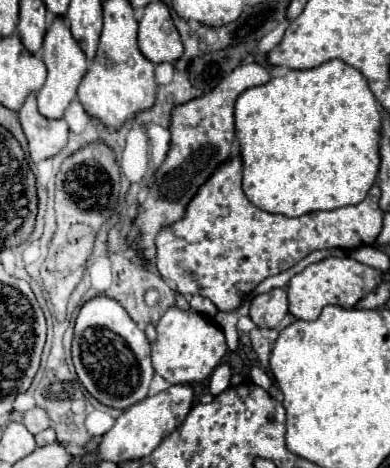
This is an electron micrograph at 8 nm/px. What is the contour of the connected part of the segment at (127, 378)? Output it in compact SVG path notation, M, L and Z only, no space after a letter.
M97 296L81 308L71 350L79 382L101 404L125 410L147 396L153 378L151 346L145 332L141 332L117 300Z

